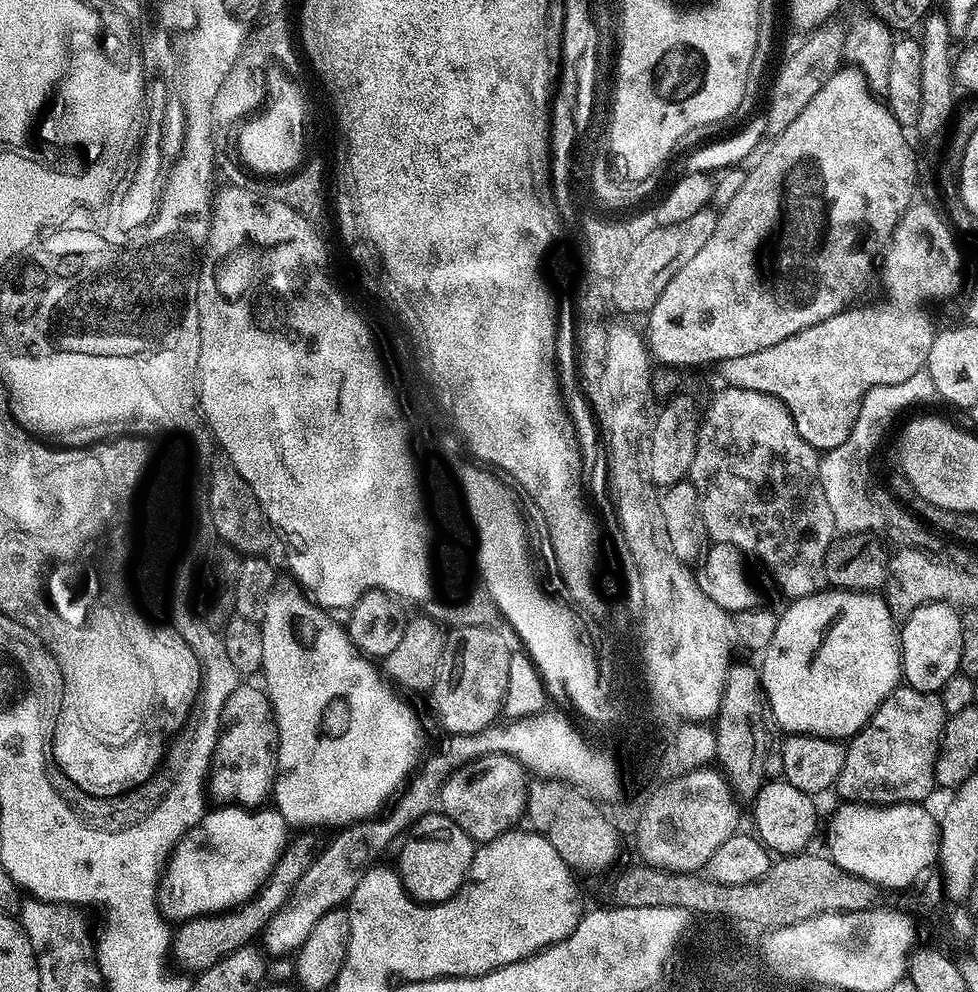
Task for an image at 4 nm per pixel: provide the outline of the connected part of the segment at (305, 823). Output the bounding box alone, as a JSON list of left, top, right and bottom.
[259,586,424,830]

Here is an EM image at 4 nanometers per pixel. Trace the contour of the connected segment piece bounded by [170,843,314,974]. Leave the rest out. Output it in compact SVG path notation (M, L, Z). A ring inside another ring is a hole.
M294 844L281 856L279 863L276 864L276 871L268 877L268 883L260 889L257 895L252 897L249 903L242 904L230 912L196 916L192 920L183 921L175 929L170 956L173 961L176 959L185 968L185 970L183 969L185 973L205 972L222 958L234 954L234 950L249 947L253 943L252 939L255 936L257 939L263 933L266 922L270 922L270 918L274 918L274 914L278 914L280 907L292 897L292 891L298 878L302 878L302 874L314 859L314 852L311 852L306 845Z

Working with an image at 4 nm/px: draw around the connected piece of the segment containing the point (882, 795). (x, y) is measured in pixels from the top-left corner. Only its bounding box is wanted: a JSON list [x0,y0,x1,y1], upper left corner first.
[834,686,946,806]

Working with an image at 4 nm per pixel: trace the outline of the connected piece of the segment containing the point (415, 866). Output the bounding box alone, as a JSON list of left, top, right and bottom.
[398,810,477,906]

